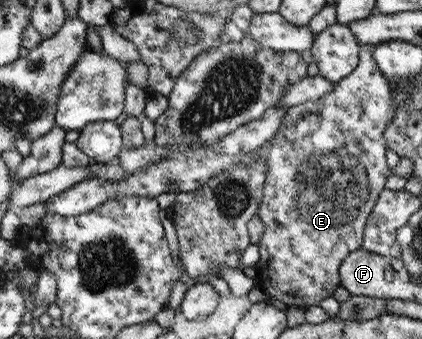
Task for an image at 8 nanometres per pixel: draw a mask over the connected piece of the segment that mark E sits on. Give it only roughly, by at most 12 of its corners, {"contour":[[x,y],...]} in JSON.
{"contour":[[390,82],[290,106],[266,157],[255,287],[319,306],[392,172]]}

